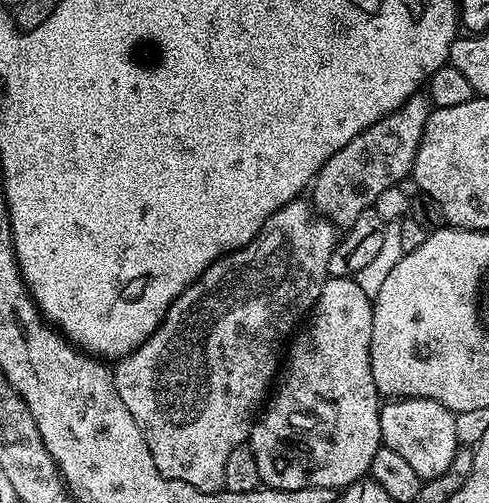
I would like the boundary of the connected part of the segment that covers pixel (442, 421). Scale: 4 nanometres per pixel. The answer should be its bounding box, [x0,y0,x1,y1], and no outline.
[379,398,461,480]

